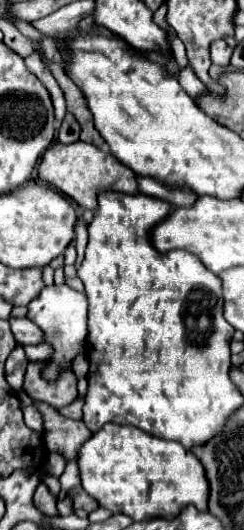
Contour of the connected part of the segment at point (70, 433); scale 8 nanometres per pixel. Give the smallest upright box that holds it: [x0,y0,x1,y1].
[33,401,91,461]

